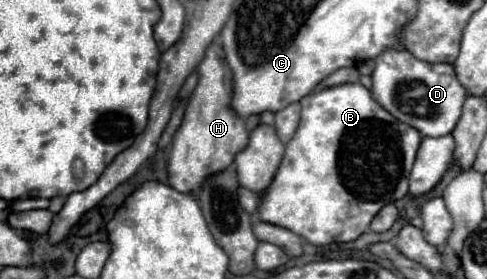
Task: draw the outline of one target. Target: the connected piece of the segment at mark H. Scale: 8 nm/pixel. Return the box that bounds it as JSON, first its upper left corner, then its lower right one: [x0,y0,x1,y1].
[169,42,249,194]

